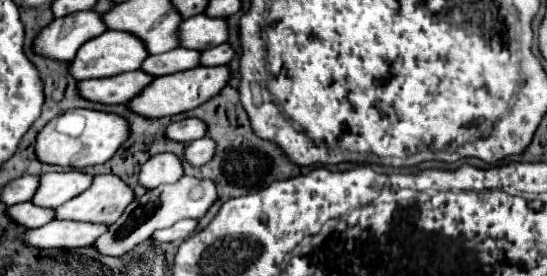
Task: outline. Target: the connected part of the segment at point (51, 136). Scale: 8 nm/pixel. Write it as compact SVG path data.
M69 110L57 118L53 118L37 138L37 156L45 164L57 164L63 168L85 168L93 164L103 164L119 150L119 144L127 140L129 124L123 116L113 112L99 110Z

